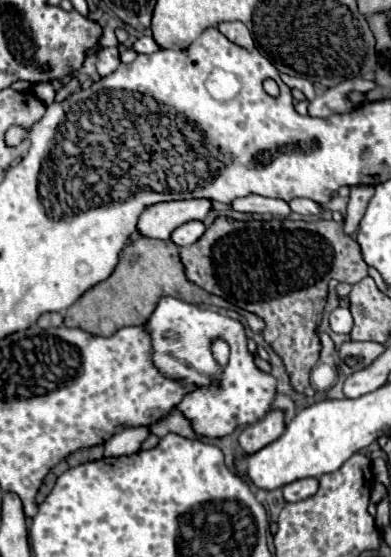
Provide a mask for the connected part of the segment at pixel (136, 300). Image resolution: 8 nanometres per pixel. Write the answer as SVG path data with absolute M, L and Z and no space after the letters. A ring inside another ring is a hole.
M139 237L135 239L135 243L129 243L121 251L115 271L105 281L91 287L85 295L79 297L77 303L73 303L65 311L63 325L79 327L91 335L105 335L105 319L109 319L115 329L143 325L153 313L161 295L171 295L171 297L177 297L177 299L183 299L195 305L227 307L225 299L211 295L203 291L201 287L197 287L195 283L187 281L183 273L183 265L179 261L179 247L173 241ZM193 287L195 287L195 297L193 297Z

